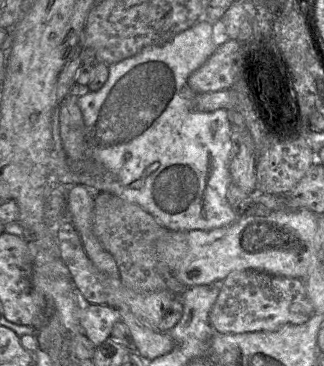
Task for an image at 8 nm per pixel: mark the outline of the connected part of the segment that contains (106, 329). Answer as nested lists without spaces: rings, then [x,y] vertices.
[[[89,304],[80,308],[81,330],[96,347],[111,336],[113,325],[119,321],[119,311],[107,305]]]

